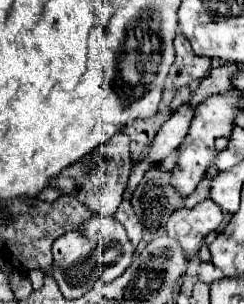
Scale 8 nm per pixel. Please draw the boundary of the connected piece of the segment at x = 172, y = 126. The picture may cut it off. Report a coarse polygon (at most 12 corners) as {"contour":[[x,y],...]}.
{"contour":[[184,103],[160,127],[128,185],[184,141],[196,107]]}

